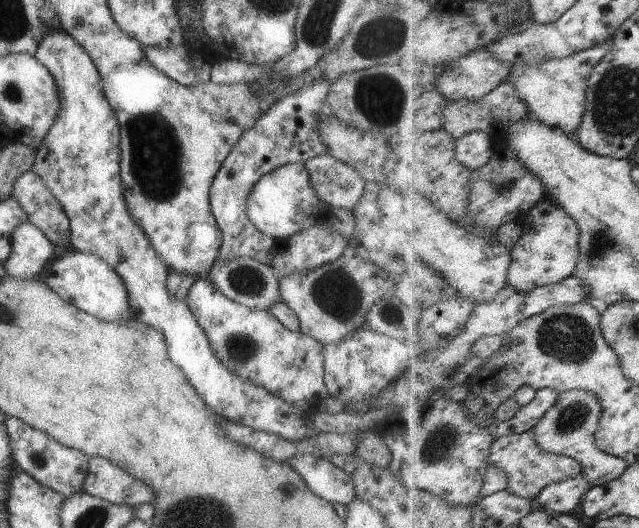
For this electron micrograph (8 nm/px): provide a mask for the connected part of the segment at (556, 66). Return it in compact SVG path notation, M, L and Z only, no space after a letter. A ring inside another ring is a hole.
M614 36L604 44L566 58L552 59L537 65L513 65L506 81L516 87L518 96L528 105L532 116L536 116L549 127L564 131L568 136L575 136L586 112L590 75L609 53L613 40Z

